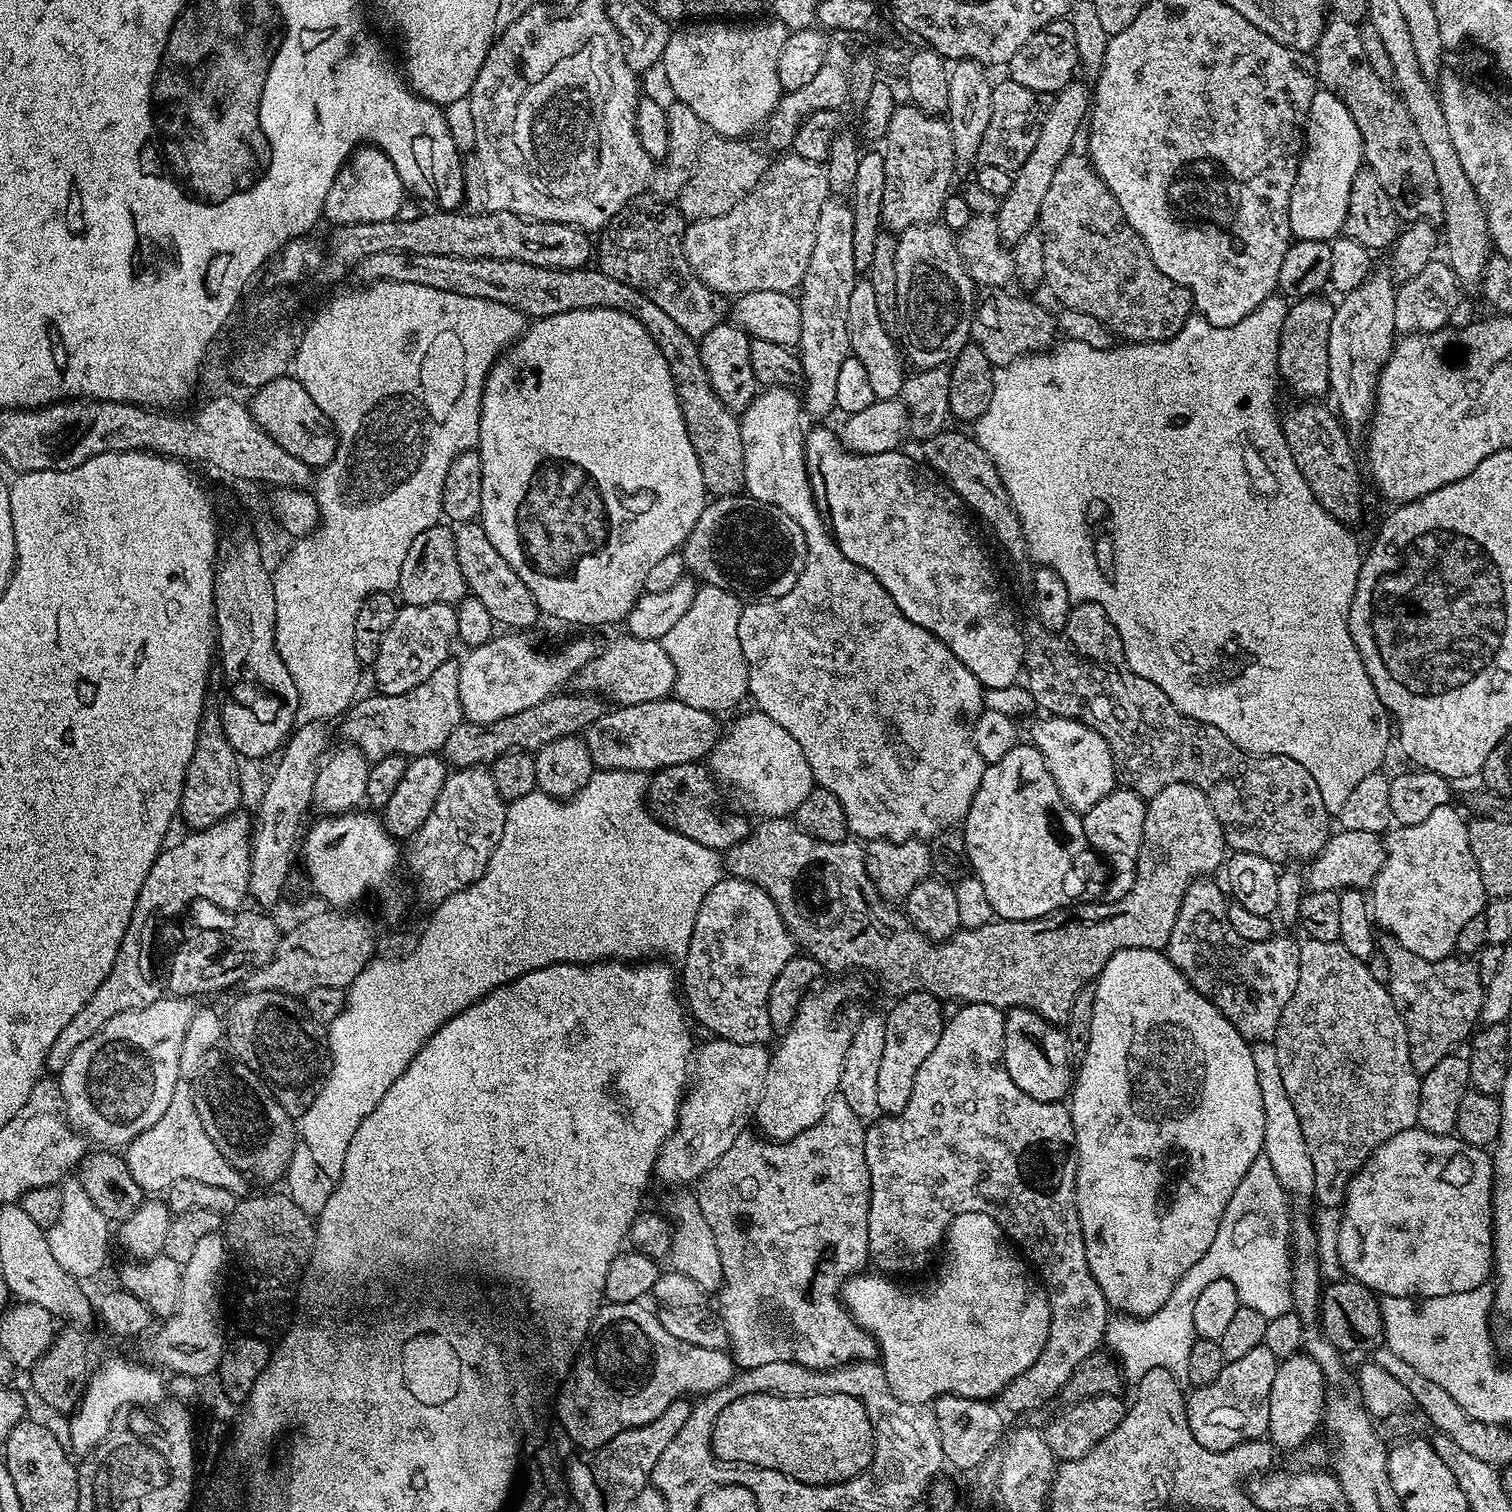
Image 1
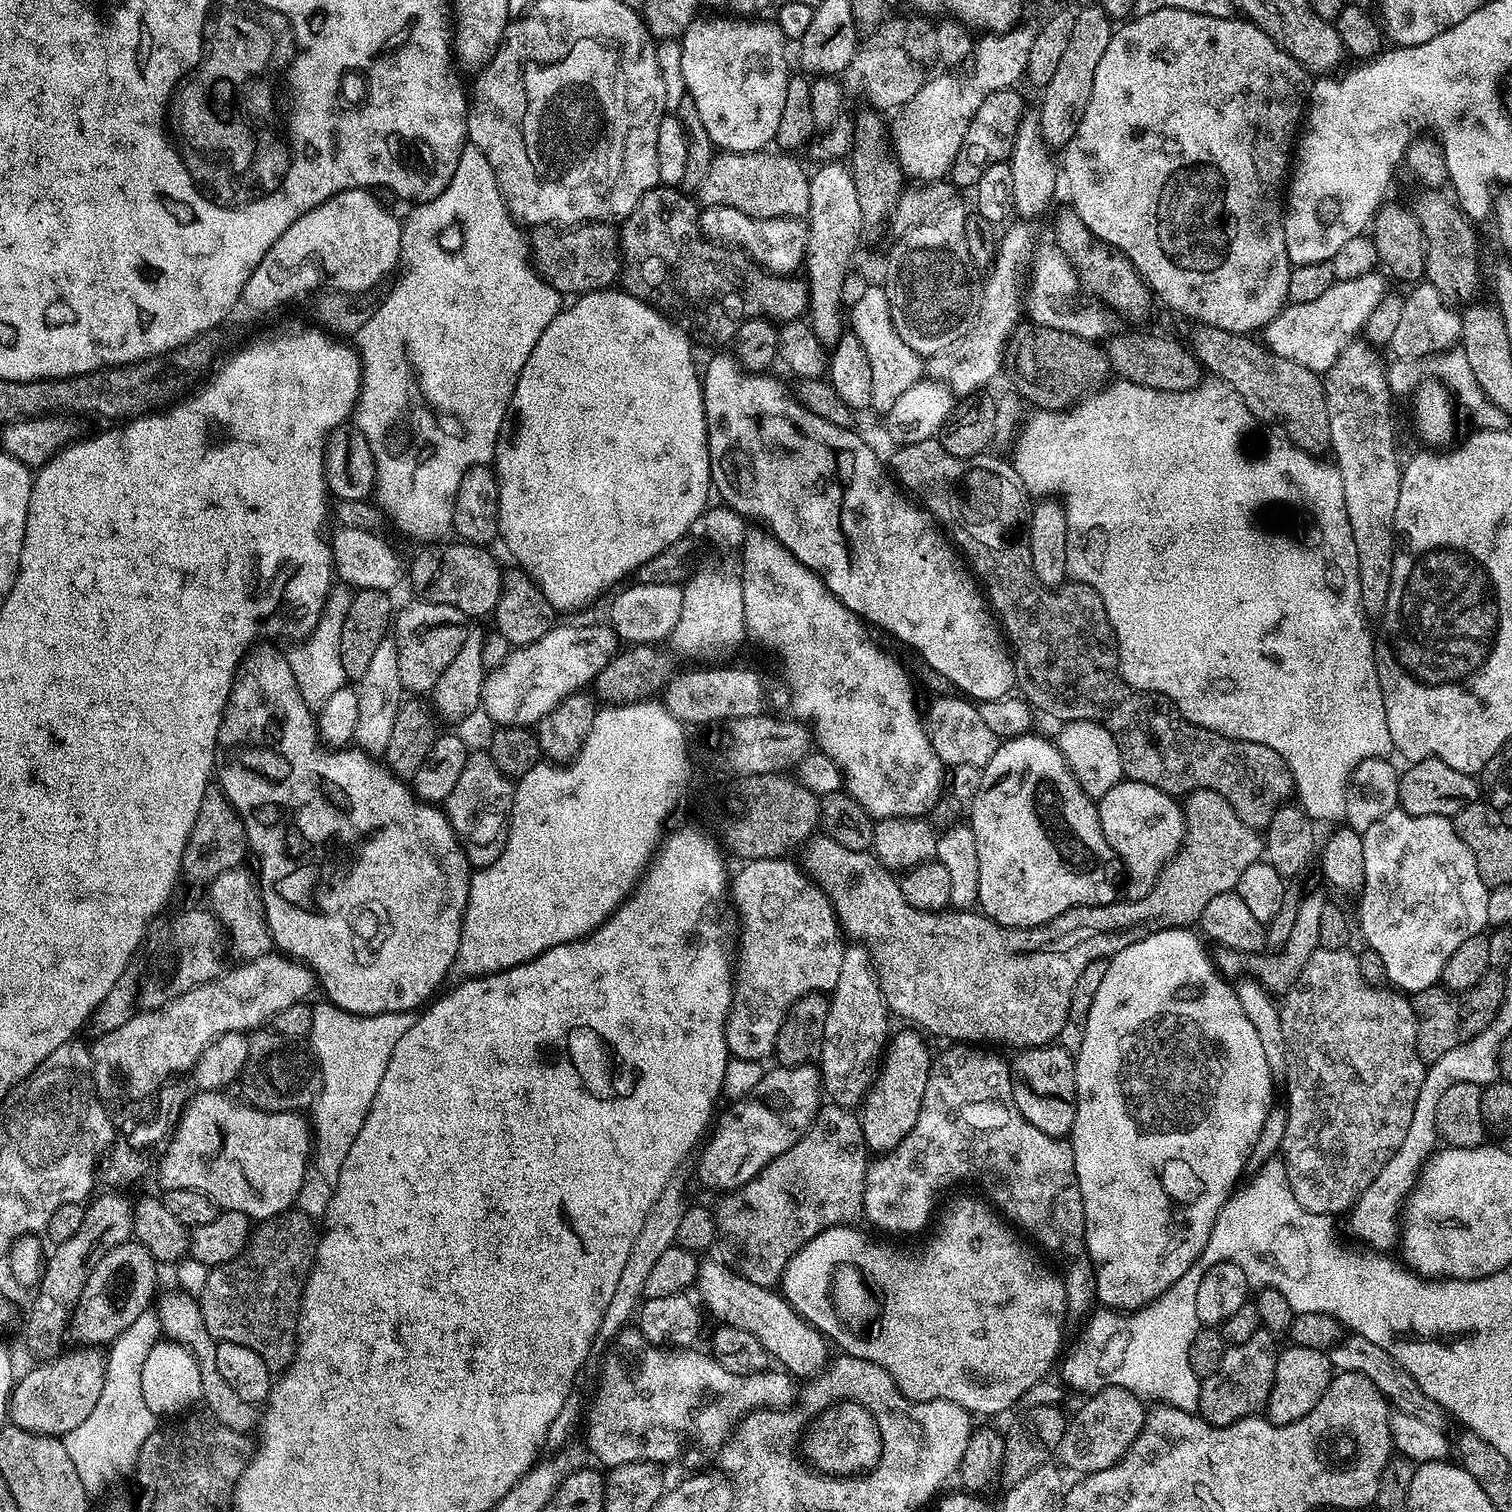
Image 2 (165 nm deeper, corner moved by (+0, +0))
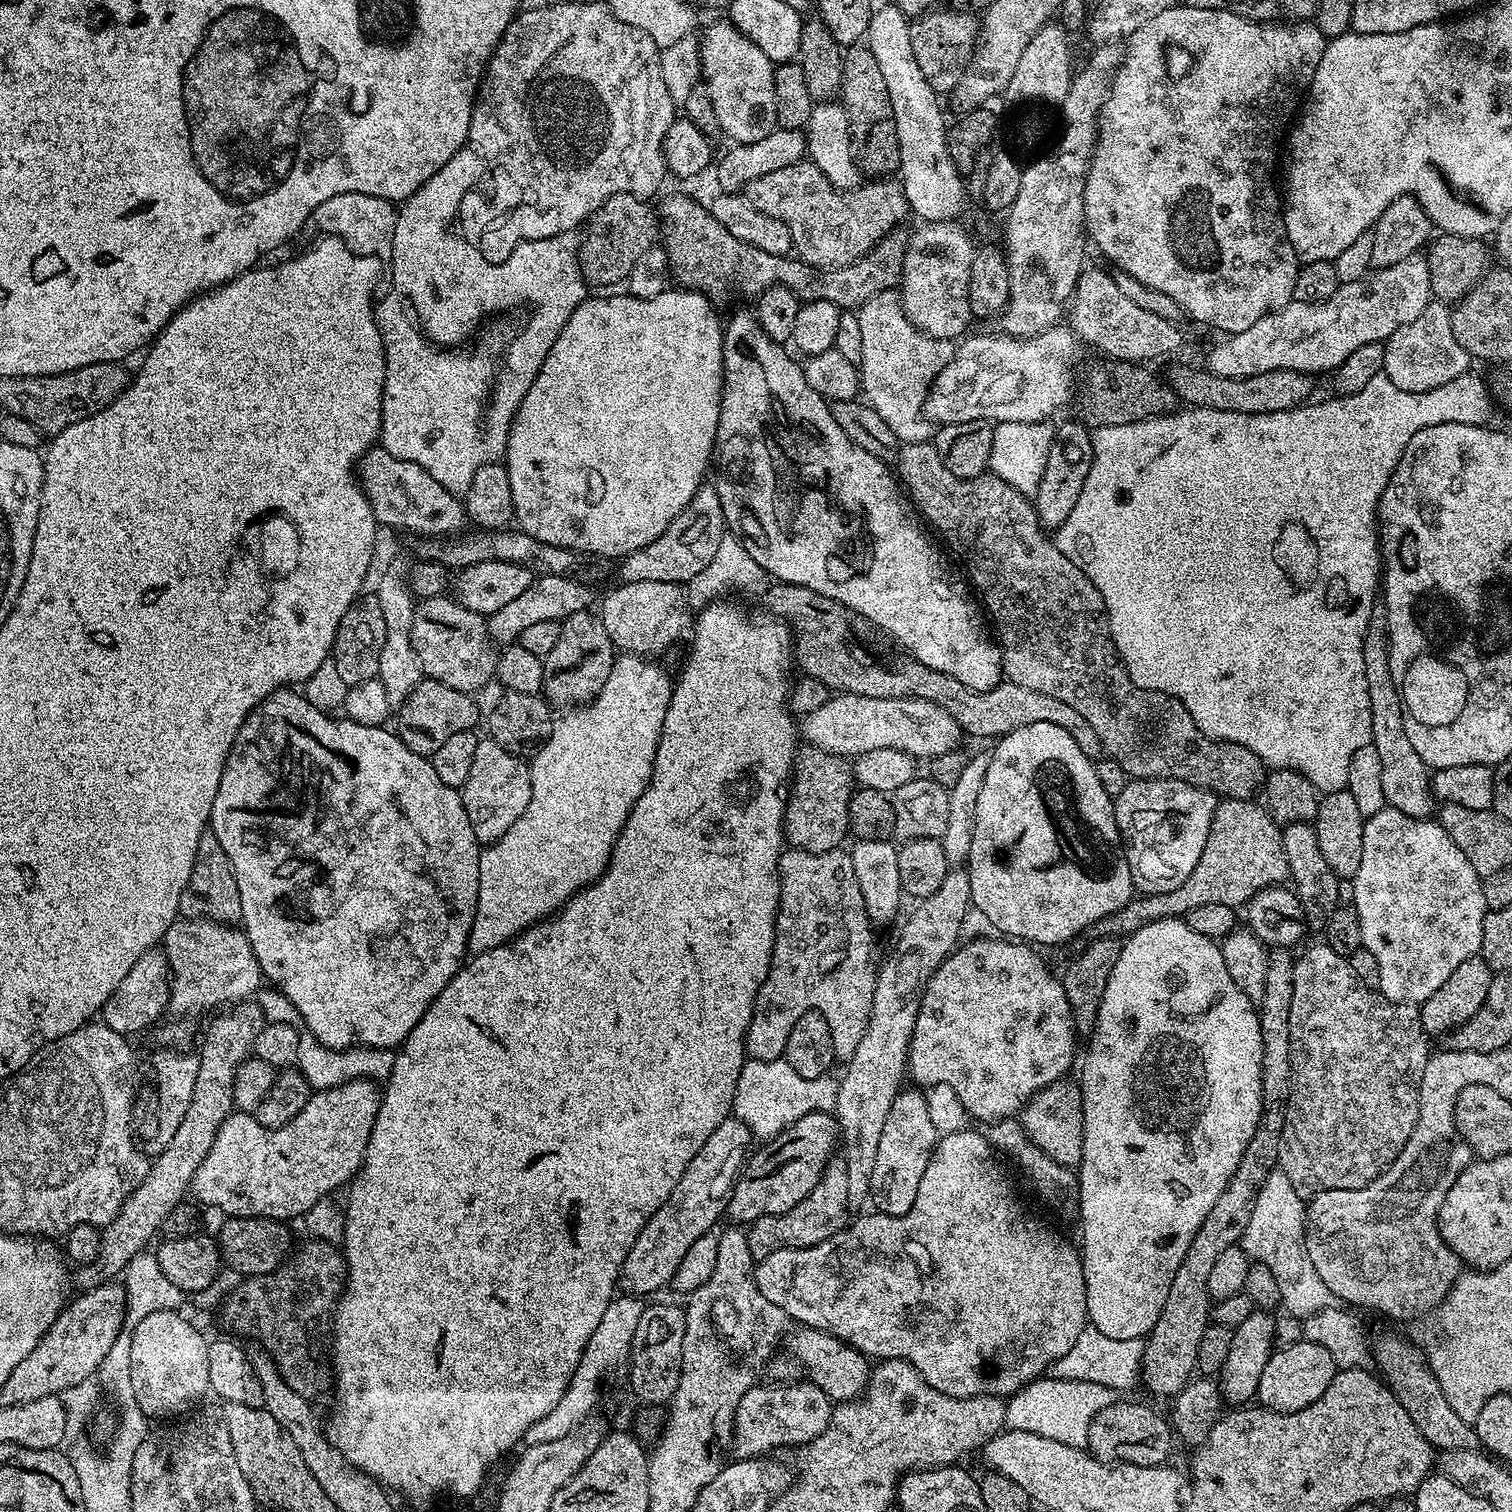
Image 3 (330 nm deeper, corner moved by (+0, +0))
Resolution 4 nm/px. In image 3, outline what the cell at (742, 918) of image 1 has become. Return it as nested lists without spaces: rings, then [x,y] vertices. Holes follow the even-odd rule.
[[[789,847],[780,853],[780,911],[776,914],[776,945],[766,982],[758,990],[754,1014],[744,1039],[745,1053],[754,1060],[779,1060],[794,1022],[807,1012],[820,1012],[830,1026],[834,1050],[847,1062],[862,1042],[872,1017],[872,999],[876,986],[878,959],[872,941],[874,925],[866,914],[866,902],[854,875],[854,862],[847,851],[807,852]]]

